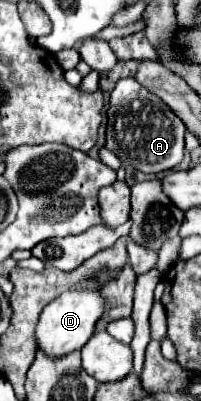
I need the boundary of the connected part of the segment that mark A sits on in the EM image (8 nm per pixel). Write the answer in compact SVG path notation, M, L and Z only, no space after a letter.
M134 78L116 82L106 110L106 148L112 150L124 166L132 166L144 174L158 174L172 170L184 158L184 122L150 90Z

